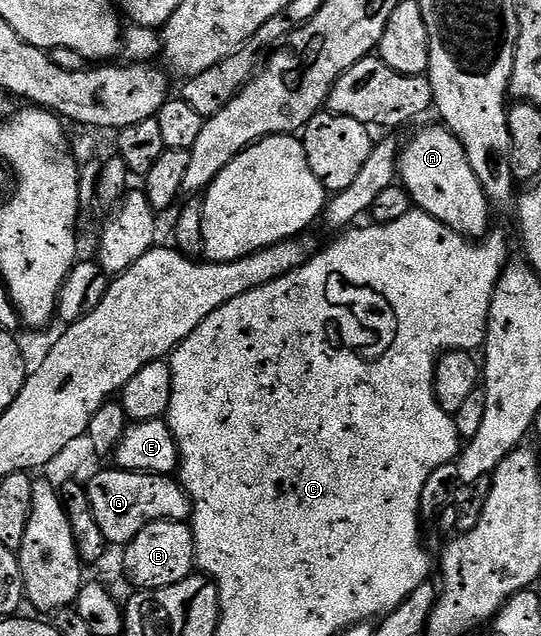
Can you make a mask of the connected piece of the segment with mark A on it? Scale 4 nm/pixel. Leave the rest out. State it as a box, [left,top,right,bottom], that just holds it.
[398,125,490,240]

